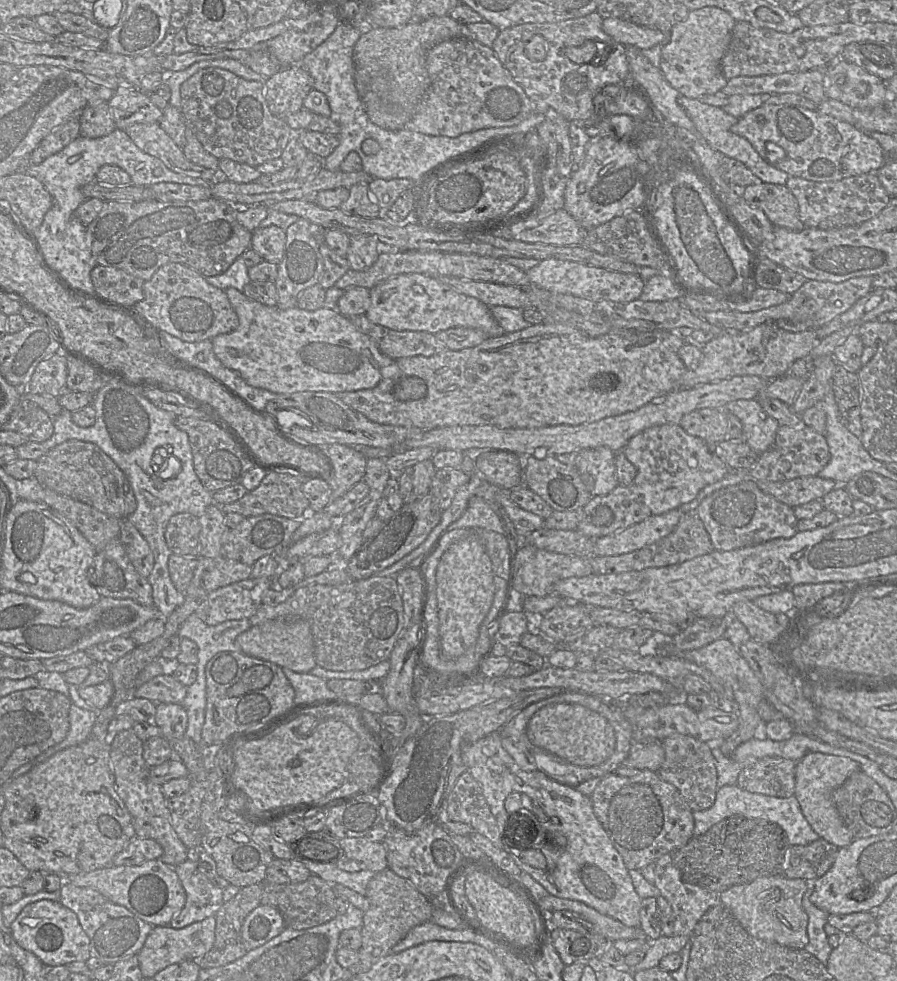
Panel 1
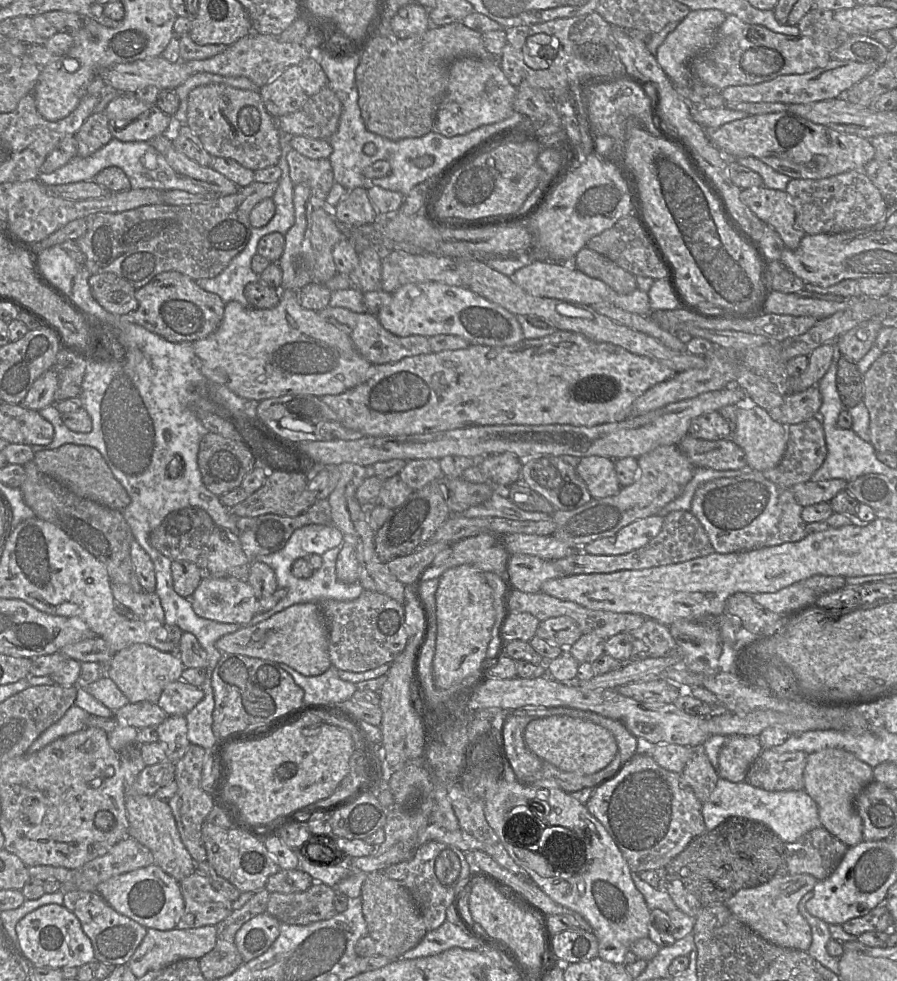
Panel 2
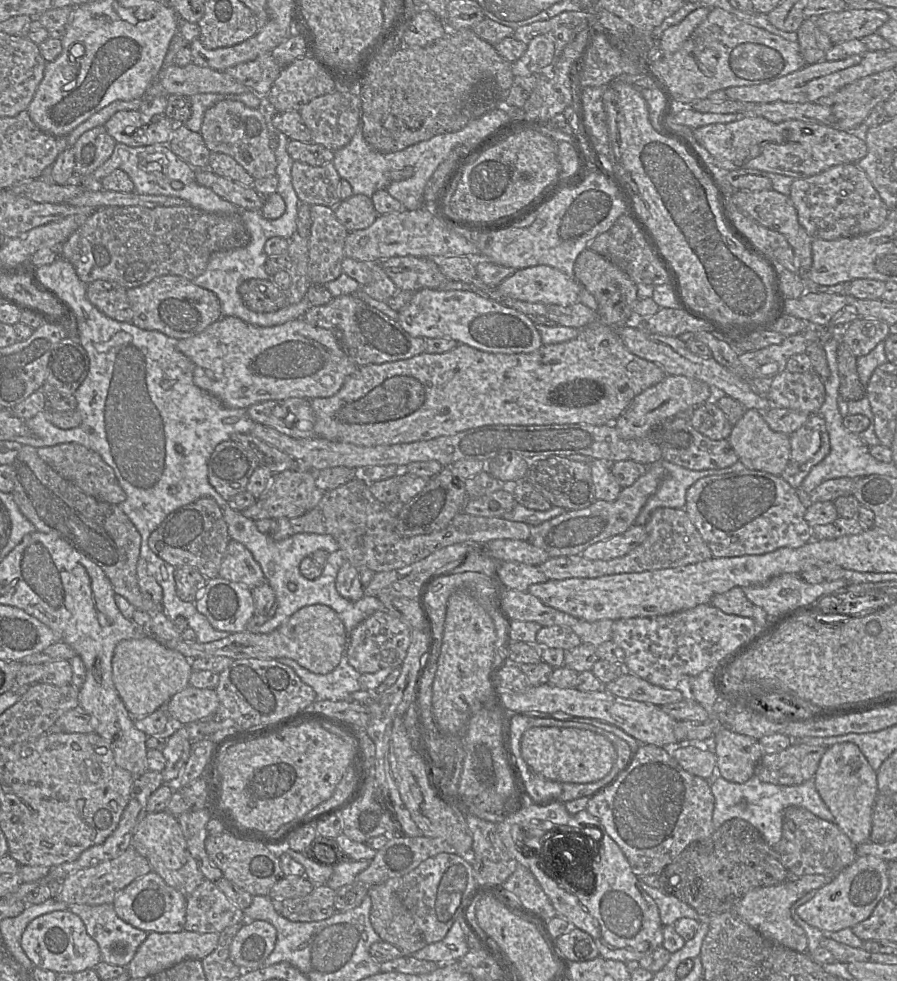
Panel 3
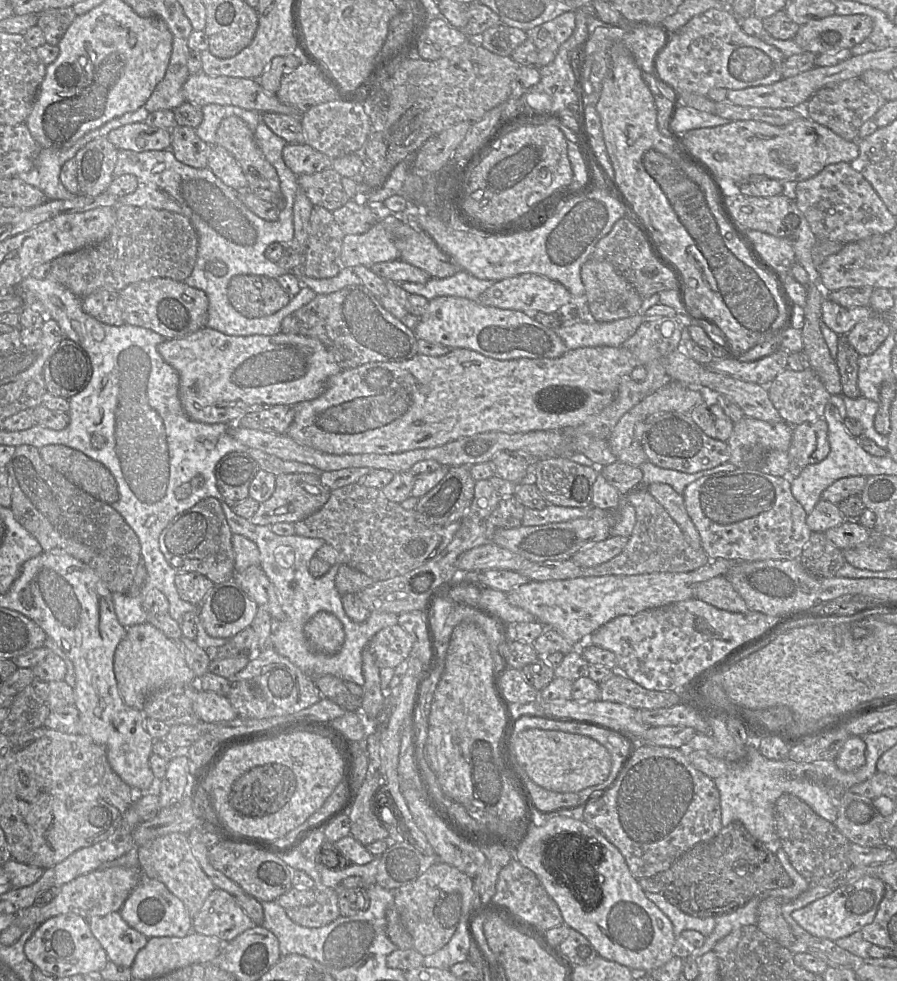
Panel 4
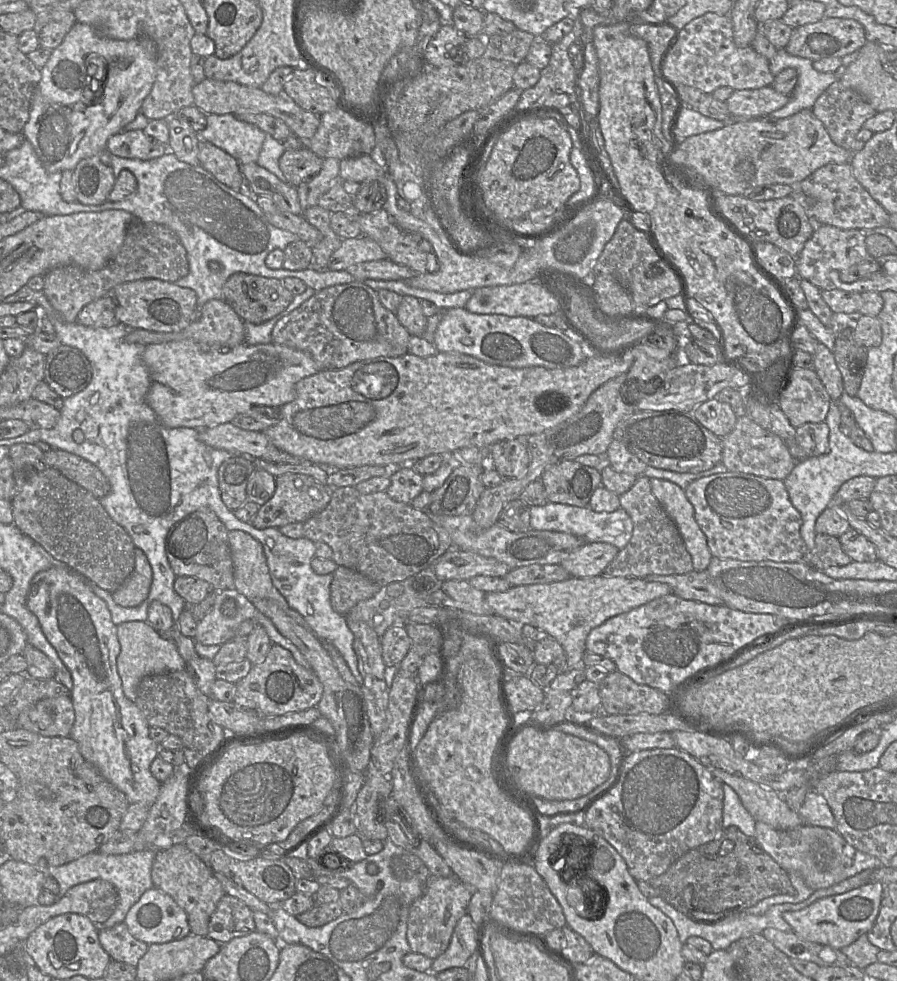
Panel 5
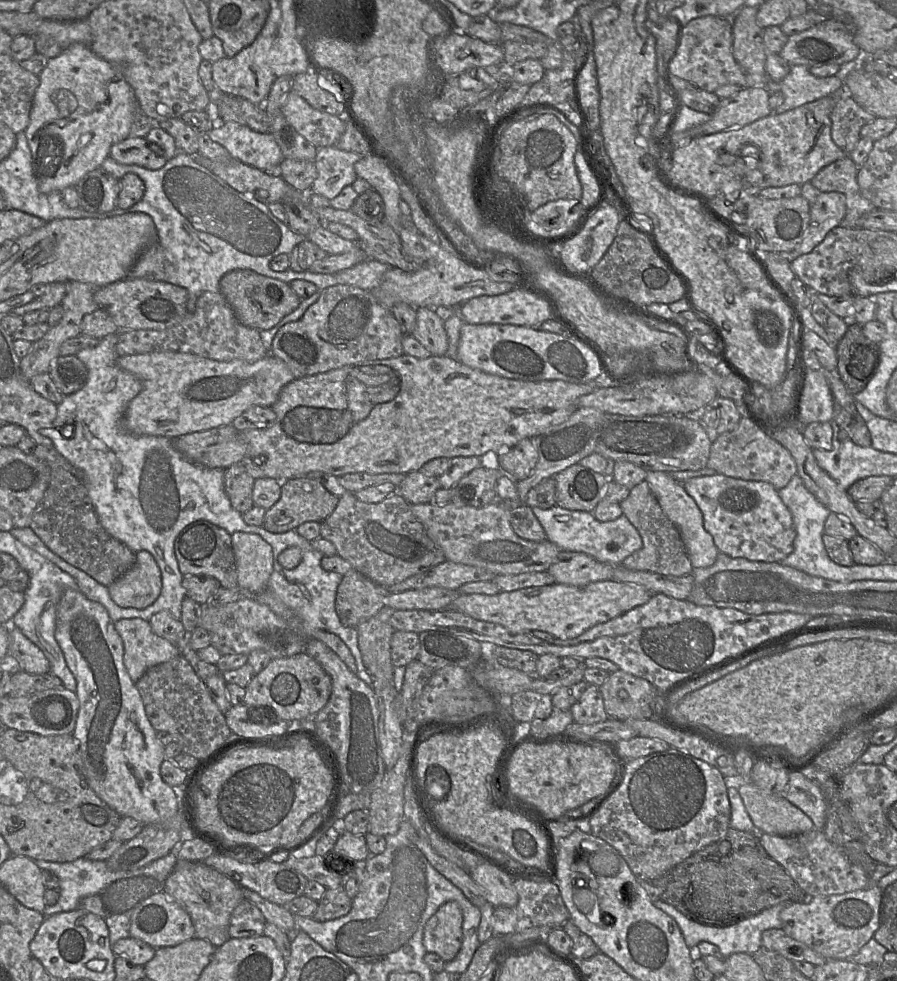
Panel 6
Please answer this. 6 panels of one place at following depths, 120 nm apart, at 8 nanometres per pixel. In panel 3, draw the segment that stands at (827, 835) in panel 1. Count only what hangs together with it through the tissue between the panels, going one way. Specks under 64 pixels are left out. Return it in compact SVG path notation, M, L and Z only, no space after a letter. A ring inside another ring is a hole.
M837 743L827 748L814 776L816 788L834 817L834 822L854 845L870 841L872 808L878 794L877 772L857 745Z

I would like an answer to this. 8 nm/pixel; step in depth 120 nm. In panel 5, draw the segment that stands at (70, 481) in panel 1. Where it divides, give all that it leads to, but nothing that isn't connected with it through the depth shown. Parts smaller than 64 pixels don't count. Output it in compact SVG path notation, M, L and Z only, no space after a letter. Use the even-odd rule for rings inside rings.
M64 450L44 451L45 462L66 478L101 499L110 491L110 483L101 470L91 462Z

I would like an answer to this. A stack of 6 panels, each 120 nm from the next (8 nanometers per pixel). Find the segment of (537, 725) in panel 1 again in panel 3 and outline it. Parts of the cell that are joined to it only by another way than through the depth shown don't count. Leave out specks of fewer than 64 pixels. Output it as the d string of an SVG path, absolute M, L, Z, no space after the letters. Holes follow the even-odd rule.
M535 726L521 738L521 754L525 762L539 775L553 781L590 783L604 778L612 769L617 753L605 736L572 727Z

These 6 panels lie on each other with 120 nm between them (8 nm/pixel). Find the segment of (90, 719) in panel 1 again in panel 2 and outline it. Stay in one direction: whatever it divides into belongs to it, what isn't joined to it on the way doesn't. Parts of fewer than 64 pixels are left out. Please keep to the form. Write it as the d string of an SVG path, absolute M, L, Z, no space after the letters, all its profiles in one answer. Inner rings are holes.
M74 704L65 712L63 717L47 728L31 744L26 753L35 753L52 741L87 727L87 719L90 714Z

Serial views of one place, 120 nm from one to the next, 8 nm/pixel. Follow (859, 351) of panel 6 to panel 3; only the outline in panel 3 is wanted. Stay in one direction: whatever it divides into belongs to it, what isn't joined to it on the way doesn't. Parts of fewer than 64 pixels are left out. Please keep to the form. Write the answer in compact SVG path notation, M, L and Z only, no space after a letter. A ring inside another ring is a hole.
M840 342L837 348L839 394L846 402L858 401L865 396L865 387L859 379L856 361L857 357L844 343Z

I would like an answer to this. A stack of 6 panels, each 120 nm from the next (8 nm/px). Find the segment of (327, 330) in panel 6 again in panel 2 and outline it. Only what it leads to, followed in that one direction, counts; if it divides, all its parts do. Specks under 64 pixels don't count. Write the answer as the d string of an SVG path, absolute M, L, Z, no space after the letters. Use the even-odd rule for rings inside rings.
M329 305L318 313L323 319L347 333L359 354L373 365L395 363L405 357L432 352L427 337L421 335L407 337L394 335L380 324L376 315L371 313L356 313L346 308L331 307Z

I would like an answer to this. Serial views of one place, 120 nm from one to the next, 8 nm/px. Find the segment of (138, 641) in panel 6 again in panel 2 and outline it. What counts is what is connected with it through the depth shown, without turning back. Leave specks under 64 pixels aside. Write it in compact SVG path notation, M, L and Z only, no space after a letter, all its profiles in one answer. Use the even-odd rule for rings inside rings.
M133 644L119 652L104 665L105 674L116 684L130 703L148 701L157 703L164 688L180 679L185 669L177 653L161 652L146 644Z

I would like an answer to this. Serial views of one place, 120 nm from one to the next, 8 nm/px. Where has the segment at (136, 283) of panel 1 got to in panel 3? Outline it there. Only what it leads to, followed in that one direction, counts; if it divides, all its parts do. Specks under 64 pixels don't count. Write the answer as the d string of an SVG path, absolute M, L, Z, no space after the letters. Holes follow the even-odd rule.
M95 280L87 285L88 300L103 314L119 322L131 322L132 309L127 288L109 280Z

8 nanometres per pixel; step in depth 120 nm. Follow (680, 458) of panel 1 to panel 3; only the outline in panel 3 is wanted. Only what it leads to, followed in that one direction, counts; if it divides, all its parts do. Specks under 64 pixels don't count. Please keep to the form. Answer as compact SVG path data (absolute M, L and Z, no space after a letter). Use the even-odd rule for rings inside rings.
M652 463L646 466L646 472L631 486L622 488L615 501L595 500L584 509L566 510L563 514L532 527L528 541L550 557L581 555L588 546L625 532L634 524L642 507L665 477L665 470L661 465Z

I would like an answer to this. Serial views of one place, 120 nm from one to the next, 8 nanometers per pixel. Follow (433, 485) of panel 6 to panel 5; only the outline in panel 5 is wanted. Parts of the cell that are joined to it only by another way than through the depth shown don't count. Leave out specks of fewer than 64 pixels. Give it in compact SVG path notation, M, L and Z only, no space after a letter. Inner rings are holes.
M404 465L391 473L391 484L386 490L394 501L411 504L412 500L423 492L423 476L410 465Z

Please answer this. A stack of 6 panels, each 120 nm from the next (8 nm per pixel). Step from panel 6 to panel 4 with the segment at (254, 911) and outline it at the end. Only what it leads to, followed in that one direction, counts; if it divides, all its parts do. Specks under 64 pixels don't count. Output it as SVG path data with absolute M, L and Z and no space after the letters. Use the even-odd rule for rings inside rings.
M215 887L198 914L192 918L192 932L231 942L239 934L254 926L254 922L227 891Z

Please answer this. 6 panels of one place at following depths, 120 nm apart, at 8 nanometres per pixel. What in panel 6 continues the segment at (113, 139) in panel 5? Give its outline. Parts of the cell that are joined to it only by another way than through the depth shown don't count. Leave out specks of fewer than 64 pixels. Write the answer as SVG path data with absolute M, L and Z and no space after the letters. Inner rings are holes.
M131 137L112 145L110 156L120 164L138 165L158 170L166 164L166 158L156 147L151 147L144 137Z

